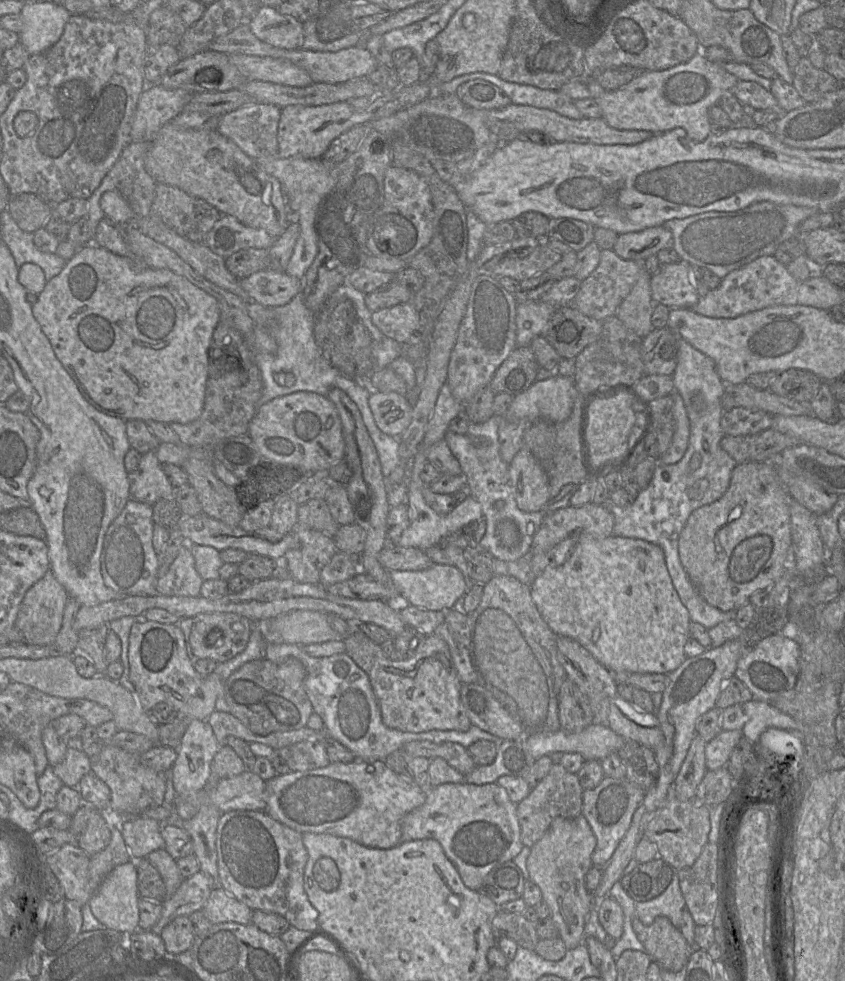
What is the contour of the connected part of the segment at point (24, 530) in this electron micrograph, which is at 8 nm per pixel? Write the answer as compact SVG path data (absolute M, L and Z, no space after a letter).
M31 506L18 507L1 515L3 529L21 536L46 539L45 529Z

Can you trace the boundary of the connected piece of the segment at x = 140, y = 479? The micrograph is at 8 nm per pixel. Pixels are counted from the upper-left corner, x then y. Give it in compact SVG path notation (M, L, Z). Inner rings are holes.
M154 451L142 455L134 472L128 474L131 498L154 505L162 499L172 499L176 489L166 476Z

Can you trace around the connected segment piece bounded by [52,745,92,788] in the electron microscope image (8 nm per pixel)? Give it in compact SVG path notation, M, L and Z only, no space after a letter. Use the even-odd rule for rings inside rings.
M78 745L68 746L65 758L52 768L65 786L76 788L80 780L92 772L90 757Z

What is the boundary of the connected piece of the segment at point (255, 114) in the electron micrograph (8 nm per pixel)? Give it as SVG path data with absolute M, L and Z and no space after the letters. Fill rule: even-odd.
M252 103L220 117L217 131L252 159L277 155L281 108Z

